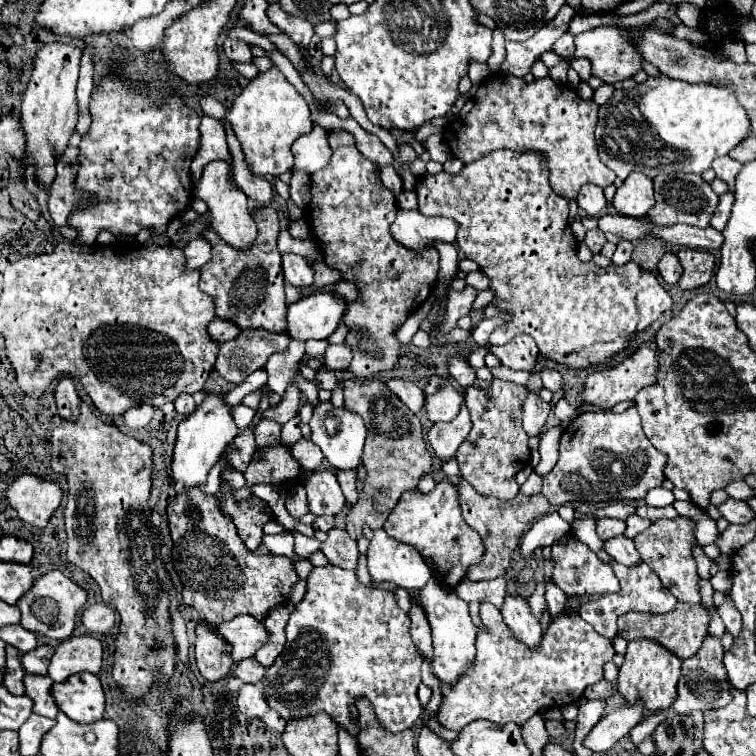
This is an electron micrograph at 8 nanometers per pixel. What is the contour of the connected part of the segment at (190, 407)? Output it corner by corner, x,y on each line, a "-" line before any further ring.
183,393
183,397
179,397
175,401
175,409
177,409
179,415
191,415
195,411
195,407
197,407
195,399
191,395
187,395
187,393

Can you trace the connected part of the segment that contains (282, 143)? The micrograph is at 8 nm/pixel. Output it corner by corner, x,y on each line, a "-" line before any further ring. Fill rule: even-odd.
273,65
269,71
259,73
243,89
243,93
233,101
225,119
231,123
237,139
243,145
245,161
251,173
279,177
281,173
293,169
291,145
301,135
311,133
313,123
309,117
309,105
303,95
287,81
279,67

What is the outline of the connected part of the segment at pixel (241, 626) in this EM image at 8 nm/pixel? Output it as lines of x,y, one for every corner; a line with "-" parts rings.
239,615
231,621
225,621
215,629
227,643
231,643
233,647
231,657
235,663
253,657
257,649
261,649
269,639
269,631
265,629
265,623
247,615

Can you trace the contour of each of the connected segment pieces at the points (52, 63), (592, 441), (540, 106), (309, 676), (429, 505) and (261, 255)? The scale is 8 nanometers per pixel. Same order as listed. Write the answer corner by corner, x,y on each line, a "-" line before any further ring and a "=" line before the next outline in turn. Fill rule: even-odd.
61,41
43,45
33,61
31,81
23,95
21,105
21,127
27,135
27,155
35,159
35,177
43,185
51,185
55,179
55,153
63,153
71,133
75,131
79,109
77,109
77,77
79,77
79,61
81,49
75,45
67,45
=
635,405
627,407
623,413
585,411
579,413
563,431
559,461
543,477
541,493
551,505
645,499
651,489
663,485
665,463
667,457
647,441
=
491,73
479,85
473,103
475,103
473,109
465,117
449,123
449,141
445,141
451,149
451,155
461,159
463,163
473,163
475,159
483,157
493,149
515,149
515,151
537,149
541,153
547,153
549,171
551,171
549,181
553,191
561,197
575,199
585,183
595,183
599,187
609,187
613,183
615,173
601,163
597,153
597,143
593,137
599,105
581,99
573,87
555,83
551,77
543,77
527,83
523,77
515,77
507,73
=
337,565
313,567
307,577
307,593
289,617
285,627
287,643
281,657
267,669
267,701
283,719
303,717
315,711
325,711
333,721
343,725
351,735
359,733
359,725
349,717
349,705
355,697
367,697
375,709
379,723
393,733
411,729
421,715
417,687
421,683
423,657
411,641
411,619
399,609
393,591
381,587
365,587
357,579
357,571
347,571
=
443,479
435,485
431,493
407,491
391,511
385,521
385,531
397,541
413,545
423,557
431,557
437,563
435,579
445,587
455,587
467,573
467,569
482,560
484,545
478,533
475,533
463,519
459,507
457,485
=
263,207
255,215
259,237
253,247
245,251
237,251
211,229
205,229
201,235
211,243
213,257
207,265
201,267
199,287
213,297
217,317
235,321
241,329
269,329
269,331
285,331
287,329
287,305
283,291
283,269
281,269
281,253
277,251
277,233
279,233
279,217
273,207

